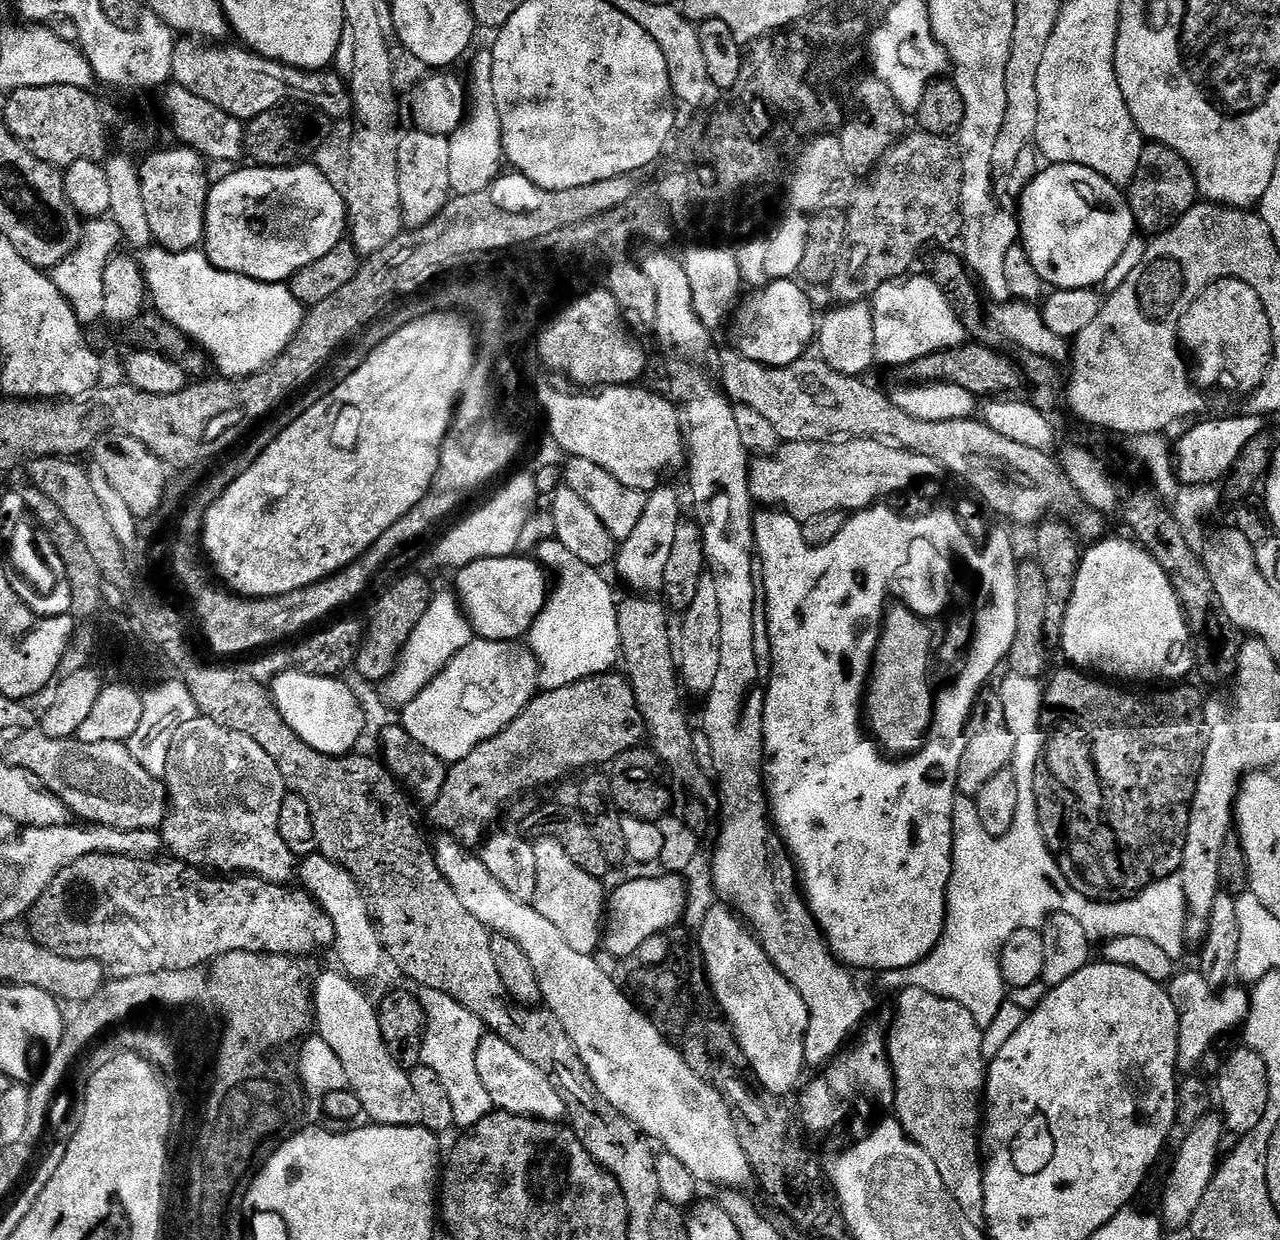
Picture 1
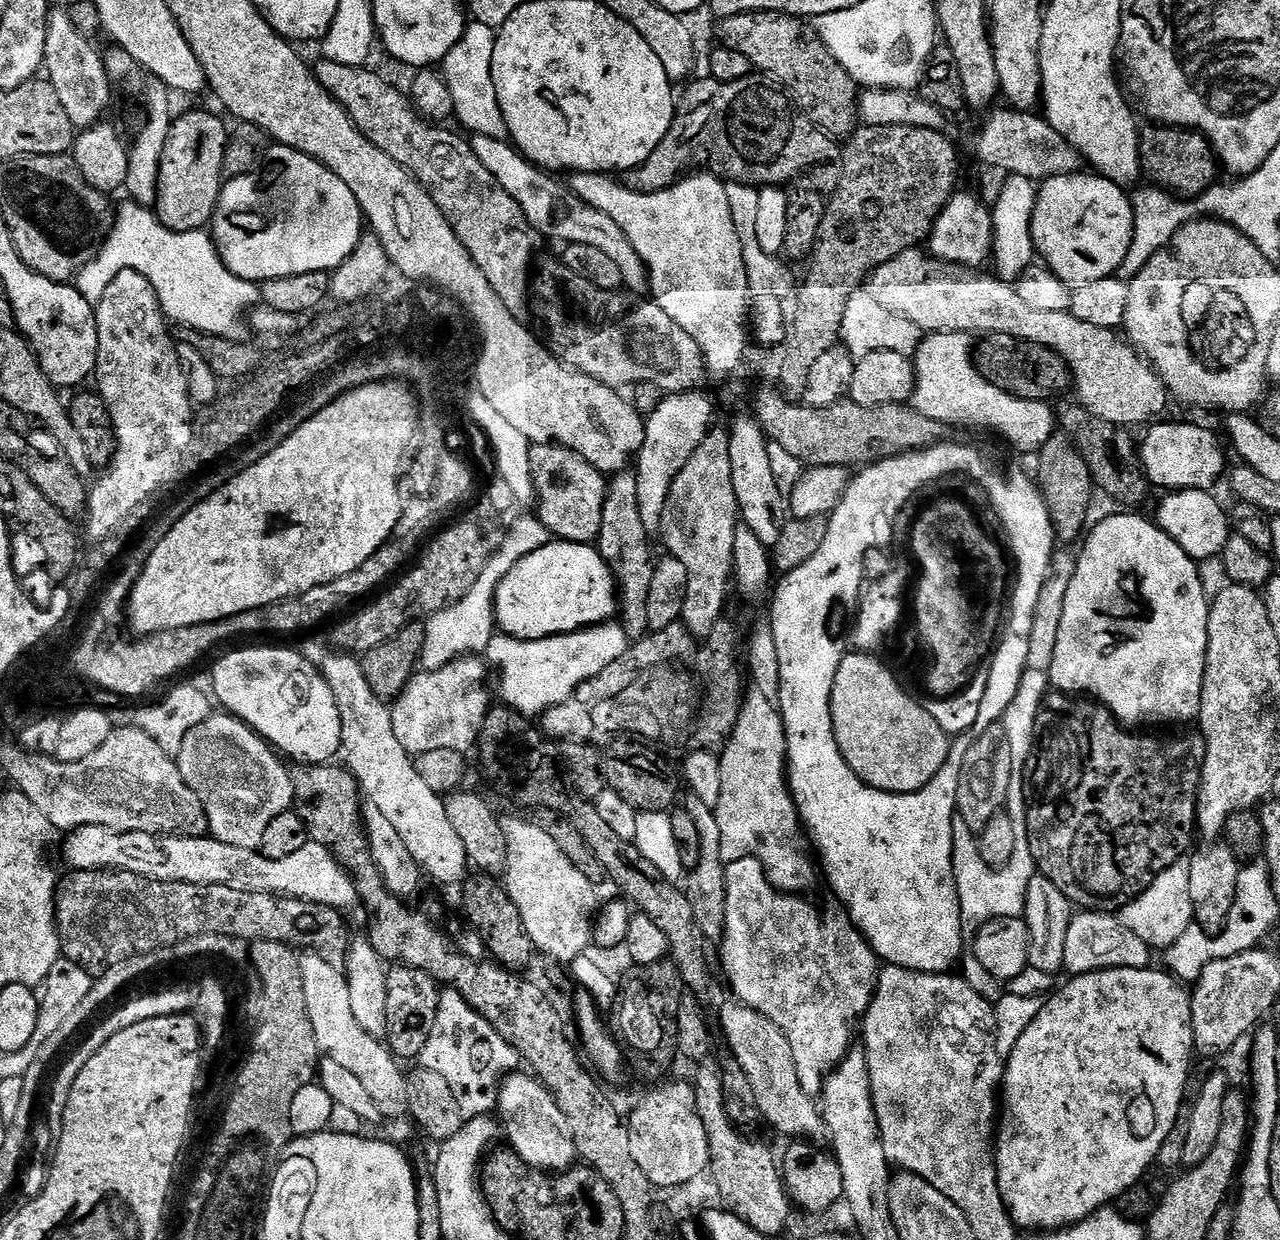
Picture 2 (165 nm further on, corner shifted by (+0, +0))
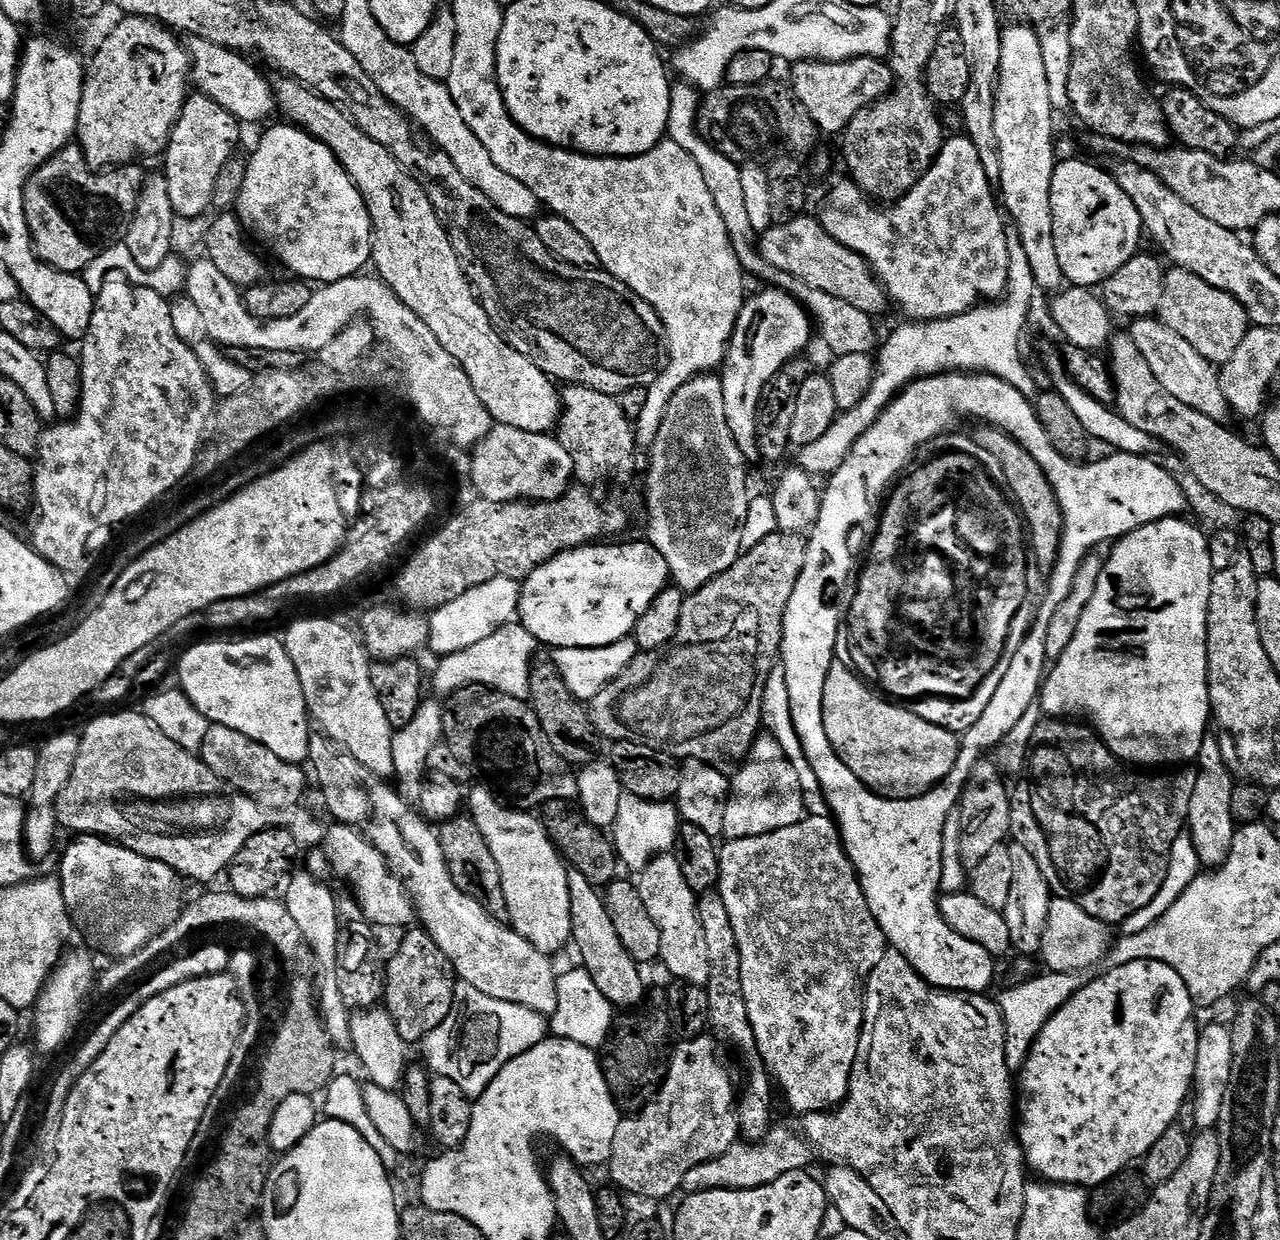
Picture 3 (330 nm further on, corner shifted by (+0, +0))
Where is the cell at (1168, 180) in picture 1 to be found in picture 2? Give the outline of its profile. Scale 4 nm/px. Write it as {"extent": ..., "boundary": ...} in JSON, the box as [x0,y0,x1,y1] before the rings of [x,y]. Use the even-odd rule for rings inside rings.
{"extent":[1139,126,1218,198],"boundary":[[[1148,126],[1139,129],[1140,138],[1140,171],[1145,177],[1149,176],[1151,183],[1157,188],[1164,189],[1174,196],[1181,198],[1195,198],[1200,196],[1217,183],[1216,168],[1218,161],[1215,152],[1212,151],[1211,144],[1201,132],[1193,132],[1191,128],[1173,128],[1171,126]]]}

